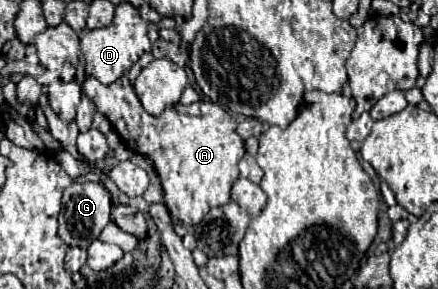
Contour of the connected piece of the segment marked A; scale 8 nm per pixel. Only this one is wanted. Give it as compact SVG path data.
M92 76L82 82L82 92L96 102L110 124L120 132L124 144L150 158L160 176L166 208L170 216L186 226L196 226L214 206L224 206L230 200L230 186L238 178L238 160L246 154L242 138L236 134L236 118L210 100L184 106L174 104L162 116L150 116L128 78L122 76L112 84L102 84Z

